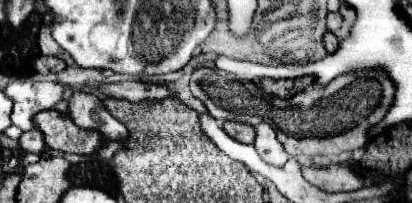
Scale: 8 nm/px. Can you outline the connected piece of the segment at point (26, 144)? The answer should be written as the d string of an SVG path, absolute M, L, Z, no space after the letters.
M29 130L29 132L23 132L21 138L19 138L19 148L23 152L35 152L39 154L43 150L45 142L43 142L43 134L39 130Z

